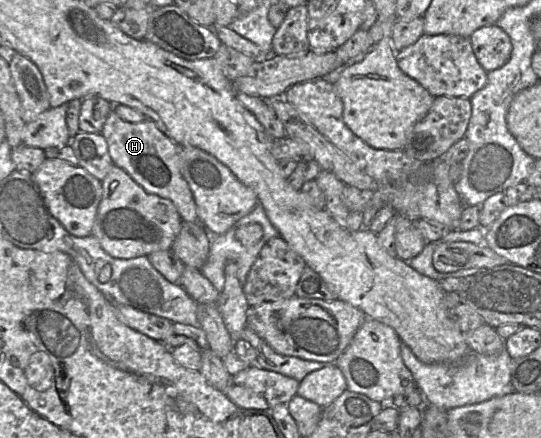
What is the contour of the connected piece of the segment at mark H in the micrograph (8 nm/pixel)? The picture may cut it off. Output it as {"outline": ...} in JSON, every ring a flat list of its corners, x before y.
{"outline":[[112,109,103,125,101,135,106,140,114,165,122,168,147,193,169,199,177,209,182,221,198,223,197,207,187,181,181,174,178,162,179,146,163,134,151,120,130,123,121,119]]}

